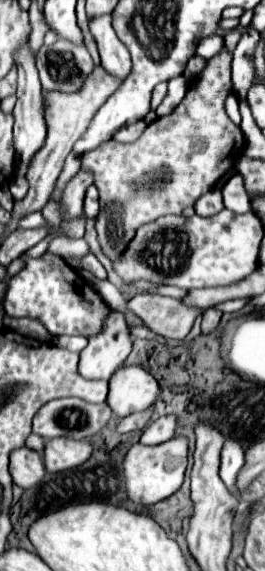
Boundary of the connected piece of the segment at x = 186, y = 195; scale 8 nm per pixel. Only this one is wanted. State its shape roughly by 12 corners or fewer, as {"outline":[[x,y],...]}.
{"outline":[[232,52],[132,144],[82,156],[104,256],[182,214],[242,158]]}

